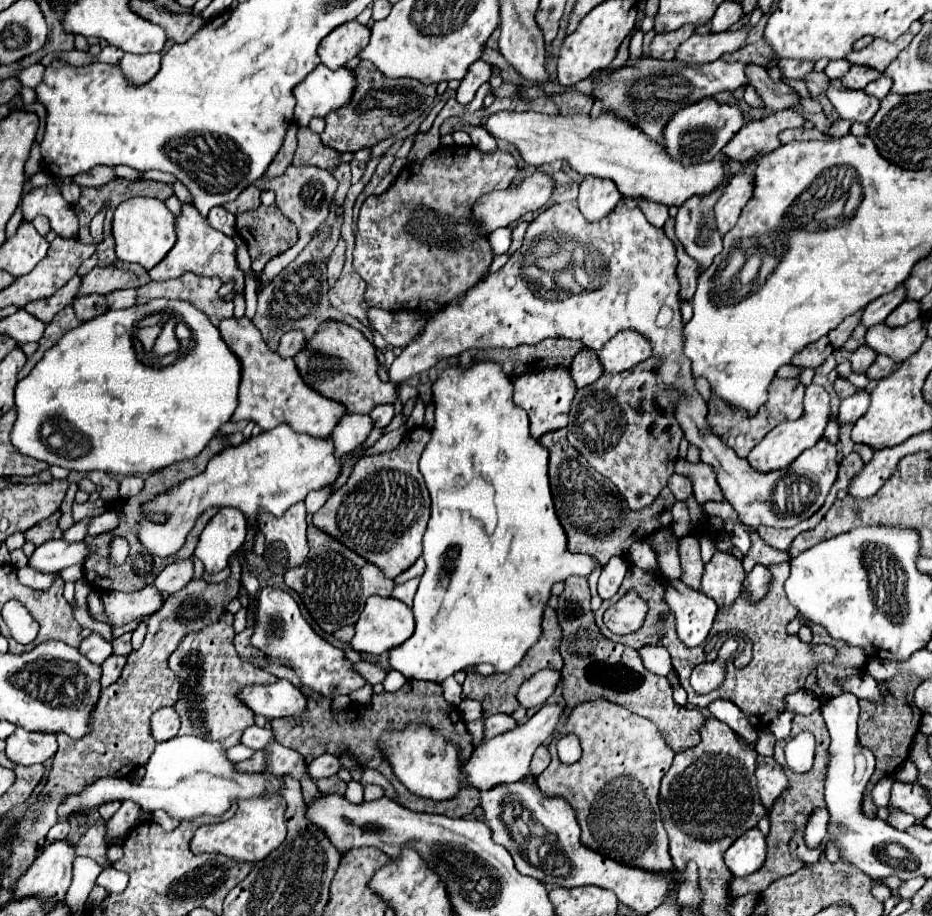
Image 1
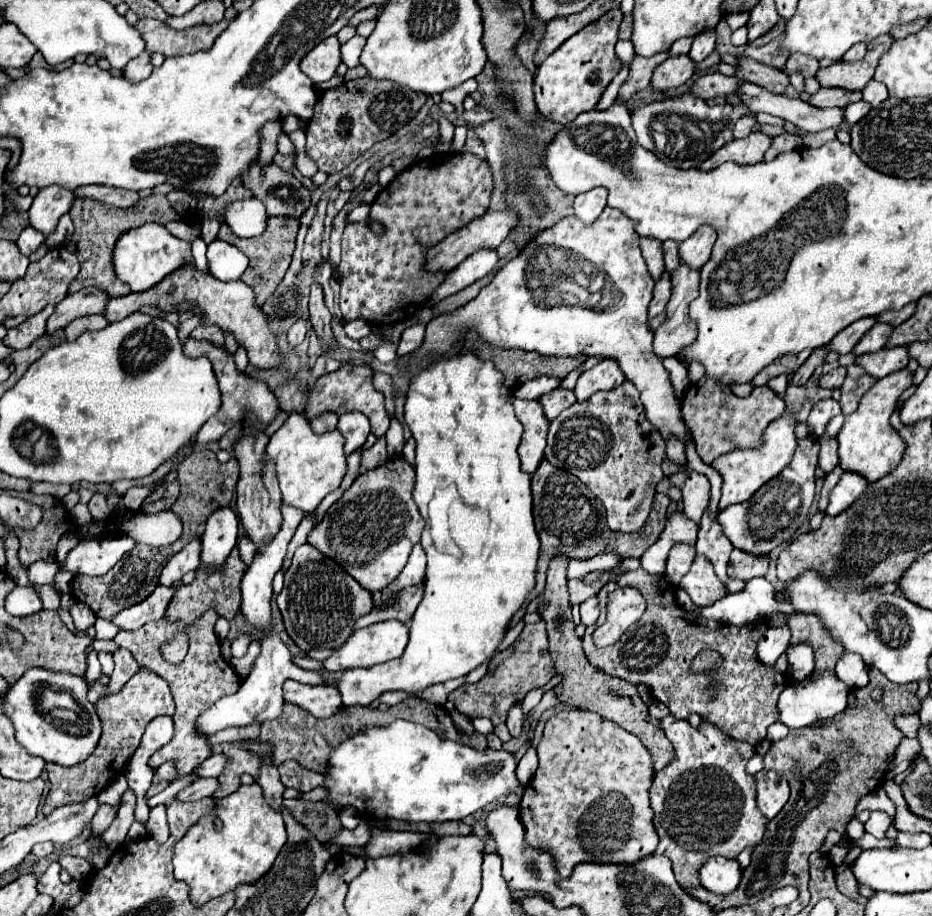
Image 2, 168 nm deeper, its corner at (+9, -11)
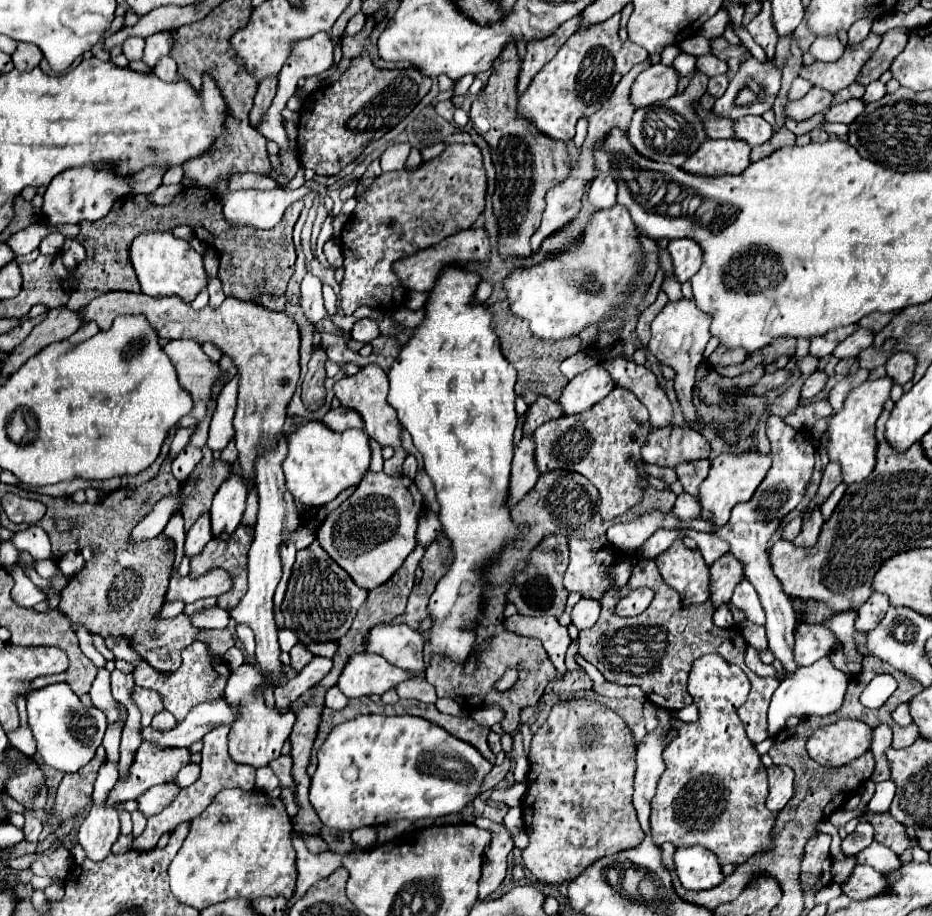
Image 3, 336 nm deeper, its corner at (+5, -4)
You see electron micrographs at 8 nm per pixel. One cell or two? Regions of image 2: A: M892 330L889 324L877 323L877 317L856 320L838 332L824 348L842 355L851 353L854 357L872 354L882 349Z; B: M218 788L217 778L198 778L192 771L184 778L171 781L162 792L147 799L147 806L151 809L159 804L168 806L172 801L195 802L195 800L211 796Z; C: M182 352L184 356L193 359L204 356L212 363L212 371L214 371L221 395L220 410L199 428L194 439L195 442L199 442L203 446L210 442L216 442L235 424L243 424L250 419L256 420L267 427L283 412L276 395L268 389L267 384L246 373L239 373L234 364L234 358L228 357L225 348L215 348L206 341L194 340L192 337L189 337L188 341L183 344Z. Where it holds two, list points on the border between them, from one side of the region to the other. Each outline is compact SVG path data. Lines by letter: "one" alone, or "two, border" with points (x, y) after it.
A: two, border (876, 322), (853, 345), (851, 353)
B: two, border (198, 778), (182, 788), (172, 798), (173, 800)
C: one

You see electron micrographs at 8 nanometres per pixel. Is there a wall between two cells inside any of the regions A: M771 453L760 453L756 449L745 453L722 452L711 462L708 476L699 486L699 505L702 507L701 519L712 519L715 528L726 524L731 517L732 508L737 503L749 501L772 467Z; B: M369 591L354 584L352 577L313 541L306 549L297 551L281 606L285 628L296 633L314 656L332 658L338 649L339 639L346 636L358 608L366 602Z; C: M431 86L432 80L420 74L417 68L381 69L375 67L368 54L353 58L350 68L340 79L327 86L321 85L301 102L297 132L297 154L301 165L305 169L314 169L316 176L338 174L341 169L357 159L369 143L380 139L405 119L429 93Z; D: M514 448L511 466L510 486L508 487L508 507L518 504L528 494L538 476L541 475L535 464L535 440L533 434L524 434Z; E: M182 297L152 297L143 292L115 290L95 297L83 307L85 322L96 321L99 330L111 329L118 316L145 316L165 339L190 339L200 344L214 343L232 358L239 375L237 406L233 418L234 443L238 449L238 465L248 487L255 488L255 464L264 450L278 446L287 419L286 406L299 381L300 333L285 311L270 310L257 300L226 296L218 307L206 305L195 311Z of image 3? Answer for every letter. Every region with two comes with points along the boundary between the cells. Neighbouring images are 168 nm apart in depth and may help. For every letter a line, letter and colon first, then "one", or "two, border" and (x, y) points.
A: one
B: two, border (336, 642), (334, 640), (325, 640), (323, 642), (302, 643)
C: one
D: one
E: one

